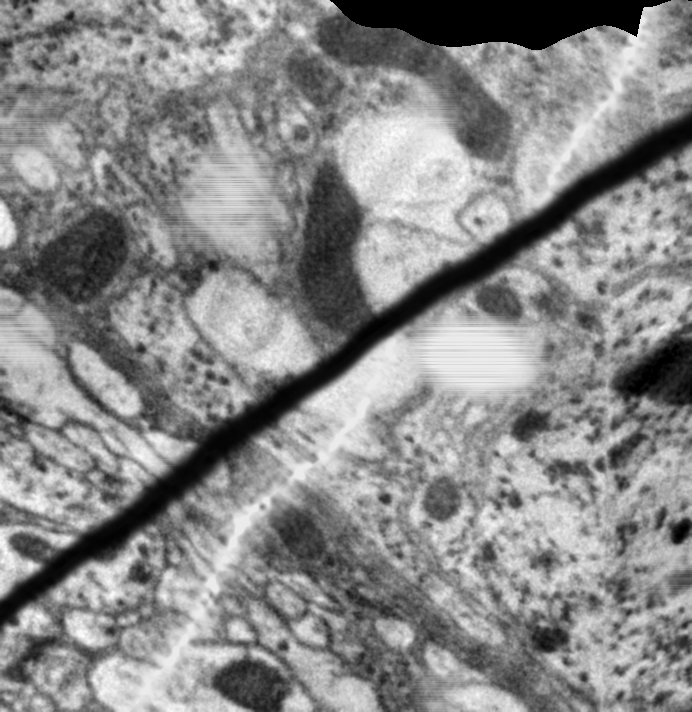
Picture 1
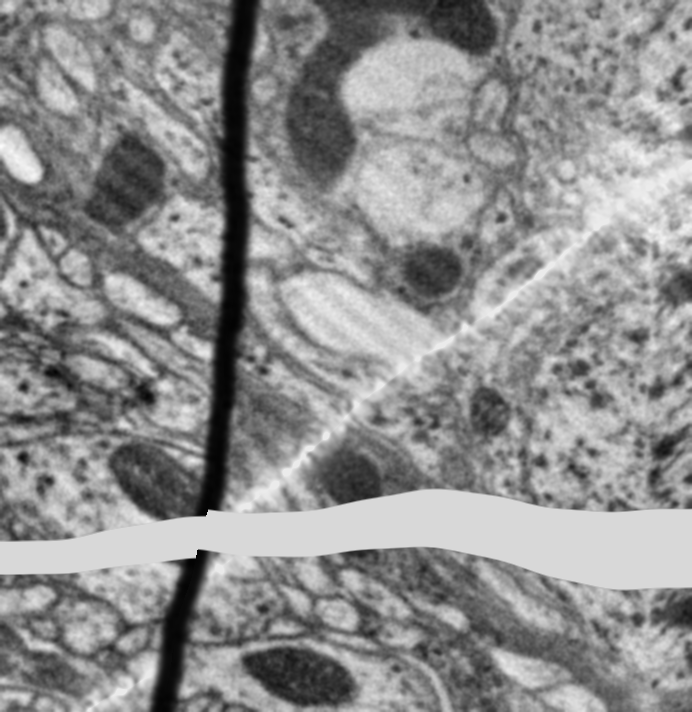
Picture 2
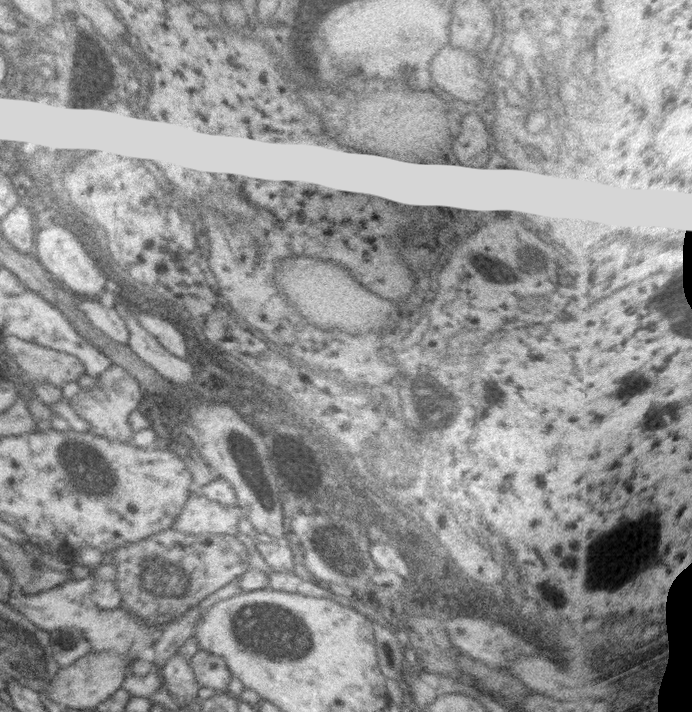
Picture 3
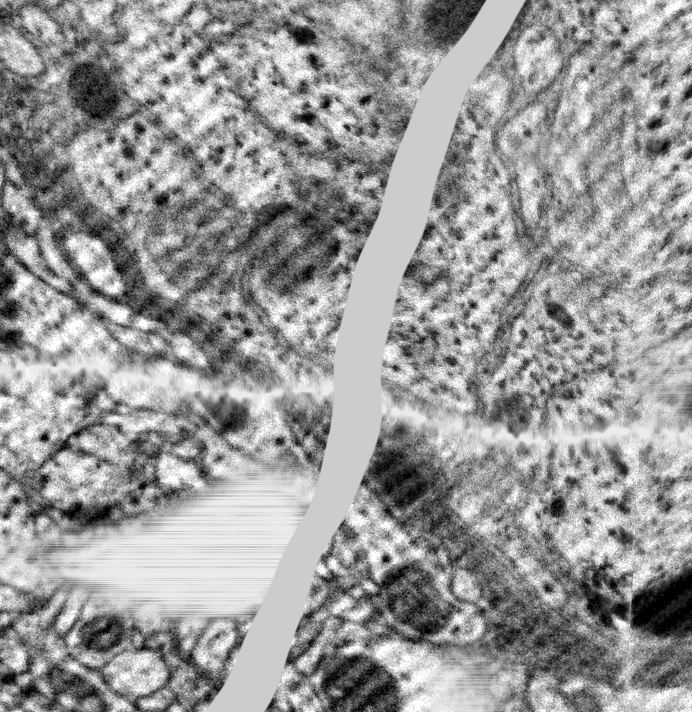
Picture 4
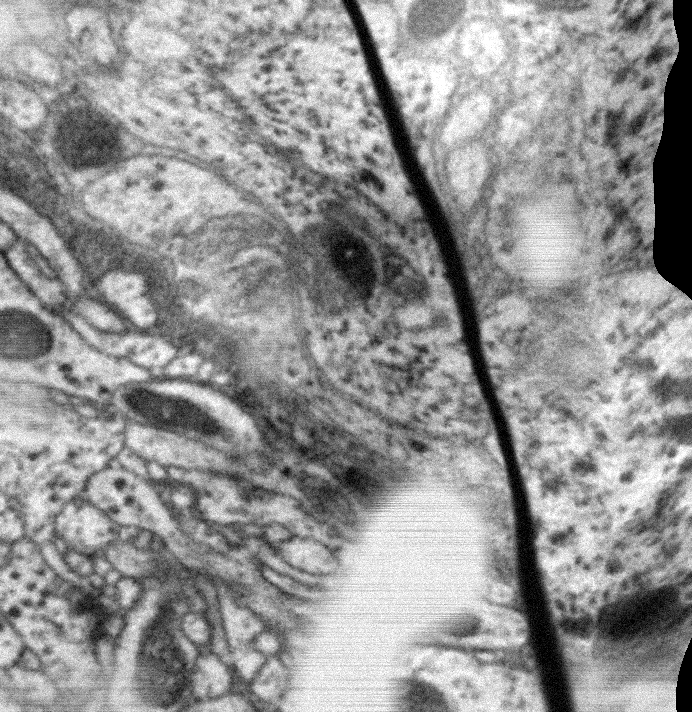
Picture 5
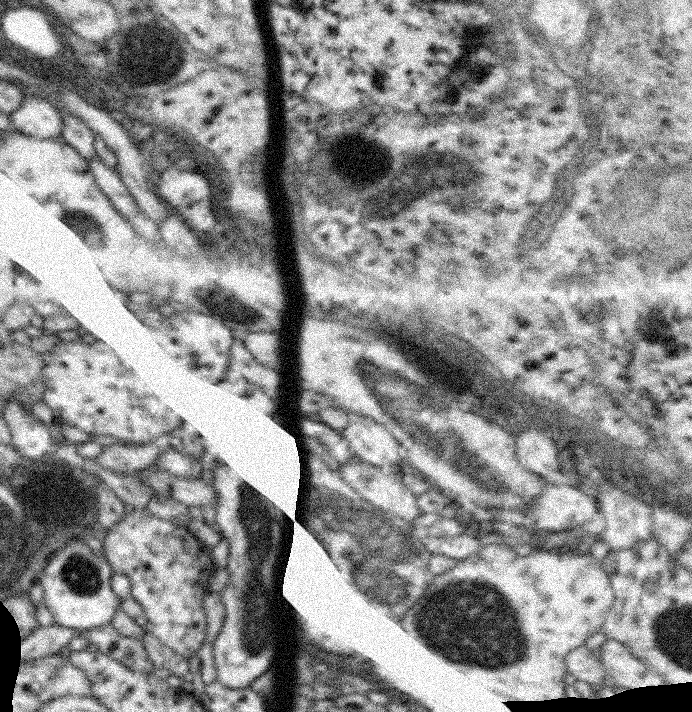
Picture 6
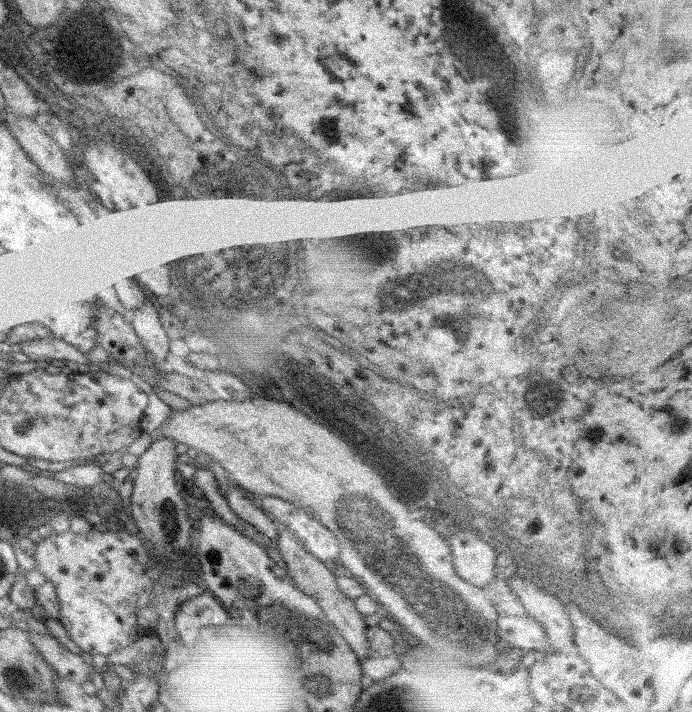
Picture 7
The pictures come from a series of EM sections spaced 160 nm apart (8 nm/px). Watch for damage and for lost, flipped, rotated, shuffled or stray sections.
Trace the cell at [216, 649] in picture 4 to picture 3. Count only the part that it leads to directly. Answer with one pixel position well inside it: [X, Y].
[211, 670]

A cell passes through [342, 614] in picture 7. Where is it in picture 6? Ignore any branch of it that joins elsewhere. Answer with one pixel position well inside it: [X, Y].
[384, 490]

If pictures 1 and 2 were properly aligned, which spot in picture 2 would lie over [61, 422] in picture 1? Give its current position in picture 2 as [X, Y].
[89, 344]

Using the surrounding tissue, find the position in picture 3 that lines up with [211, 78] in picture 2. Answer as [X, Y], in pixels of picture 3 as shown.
[155, 3]

